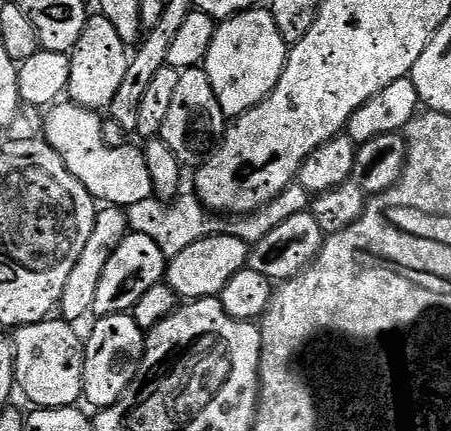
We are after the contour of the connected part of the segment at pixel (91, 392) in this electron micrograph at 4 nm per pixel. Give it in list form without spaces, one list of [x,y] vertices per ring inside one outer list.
[[[131,314],[105,315],[97,318],[95,325],[85,340],[83,365],[83,398],[95,410],[104,410],[126,393],[130,381],[140,368],[144,356],[146,331],[140,328]]]

